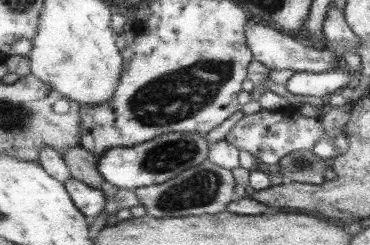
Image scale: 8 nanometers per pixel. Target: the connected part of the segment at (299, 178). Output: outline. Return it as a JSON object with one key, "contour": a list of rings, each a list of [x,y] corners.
{"contour":[[[302,149],[283,157],[277,170],[284,178],[284,183],[325,185],[325,169],[328,166],[332,166],[330,160],[318,157],[310,149]]]}

